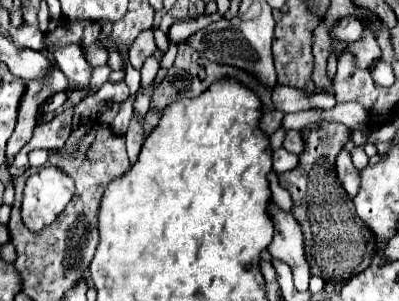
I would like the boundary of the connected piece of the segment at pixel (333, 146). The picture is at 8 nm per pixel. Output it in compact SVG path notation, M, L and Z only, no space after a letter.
M321 123L321 129L313 133L303 131L305 155L299 157L299 165L293 171L279 175L279 185L287 189L293 199L291 213L303 231L311 273L329 279L327 283L345 283L349 277L361 273L369 267L375 249L371 247L375 245L371 241L371 231L357 219L353 201L347 197L335 175L335 157L347 143L349 135L349 127L339 123Z

